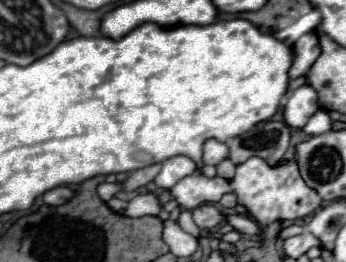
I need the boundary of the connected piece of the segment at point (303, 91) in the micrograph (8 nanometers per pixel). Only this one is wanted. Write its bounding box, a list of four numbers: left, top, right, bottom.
[283,85,319,127]

